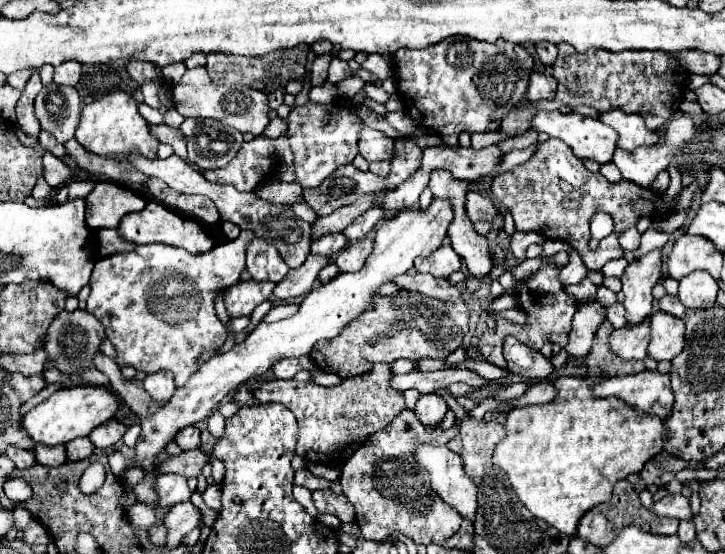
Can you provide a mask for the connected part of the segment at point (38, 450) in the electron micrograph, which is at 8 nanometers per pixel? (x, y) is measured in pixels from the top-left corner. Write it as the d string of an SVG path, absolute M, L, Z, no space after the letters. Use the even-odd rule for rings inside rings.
M37 444L35 446L35 456L37 462L43 466L61 466L67 462L67 454L65 454L65 446L57 444L57 446L45 446L45 444Z

